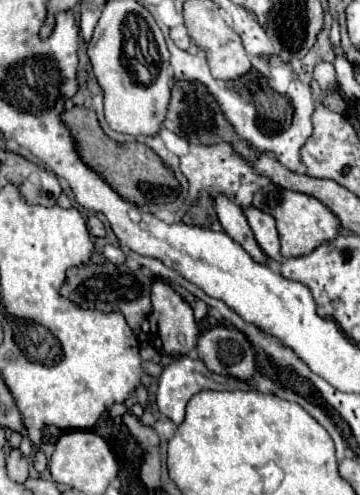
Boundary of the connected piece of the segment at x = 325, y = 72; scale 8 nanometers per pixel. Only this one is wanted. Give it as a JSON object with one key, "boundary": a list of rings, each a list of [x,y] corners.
{"boundary":[[[320,62],[316,68],[314,68],[314,76],[318,80],[318,84],[322,86],[322,90],[332,90],[332,88],[338,88],[338,82],[336,82],[336,74],[334,74],[334,66],[328,64],[328,62]]]}

